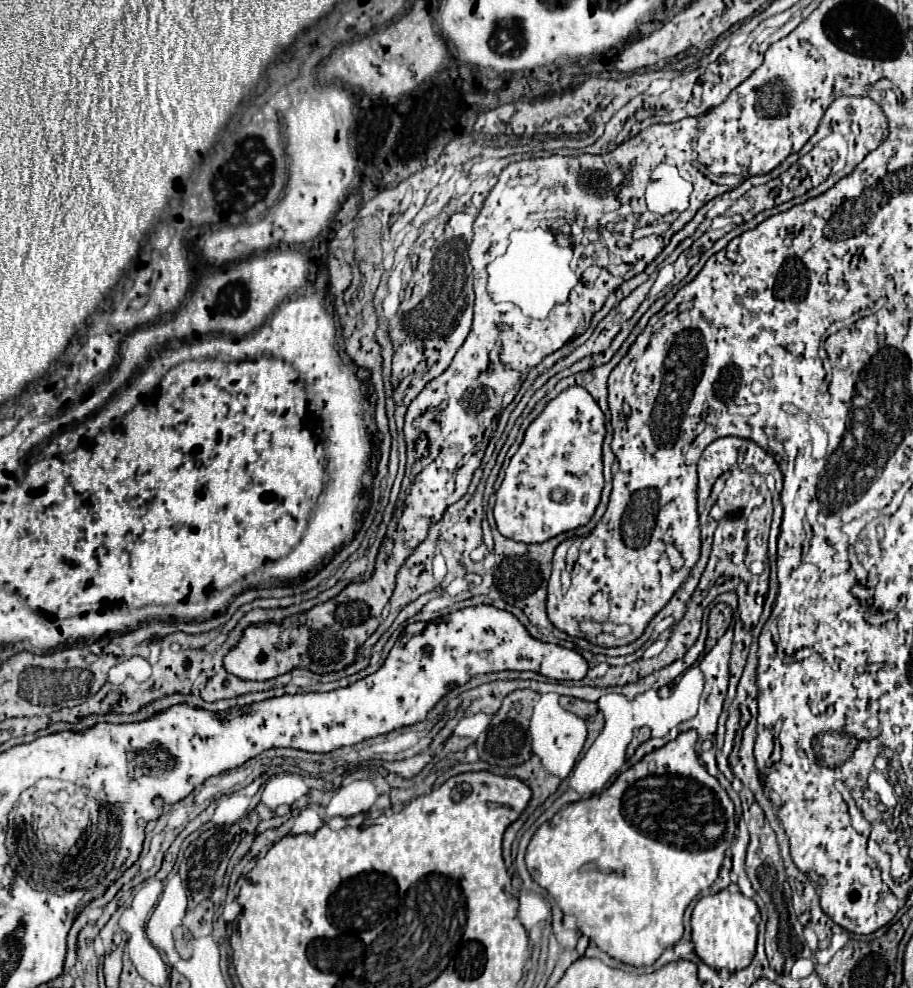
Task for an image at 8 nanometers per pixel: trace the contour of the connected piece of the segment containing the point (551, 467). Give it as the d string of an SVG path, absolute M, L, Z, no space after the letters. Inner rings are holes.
M570 386L564 392L560 392L554 400L550 400L542 410L542 414L528 426L518 452L512 456L506 468L504 482L496 492L494 518L500 534L516 542L532 544L532 542L546 542L560 532L568 532L588 524L588 520L594 516L600 504L600 494L604 488L604 476L602 476L604 432L606 432L606 418L602 416L602 410L594 402L594 398L582 386ZM552 490L562 490L566 498L562 502L554 502L550 498Z

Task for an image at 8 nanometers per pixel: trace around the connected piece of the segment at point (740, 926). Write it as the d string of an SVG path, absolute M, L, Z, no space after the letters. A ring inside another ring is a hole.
M722 890L712 896L704 896L696 902L692 912L692 944L698 958L714 970L742 970L746 968L756 952L760 912L754 900L746 898L738 890Z

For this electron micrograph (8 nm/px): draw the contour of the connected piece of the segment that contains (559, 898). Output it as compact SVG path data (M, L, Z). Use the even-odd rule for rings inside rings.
M688 730L682 732L676 740L668 742L666 746L646 754L640 762L636 762L634 766L630 766L626 772L622 772L610 788L606 788L600 794L594 794L588 800L578 800L578 802L570 802L566 804L562 810L558 810L552 820L544 822L536 834L532 836L528 850L526 850L526 866L528 872L532 876L532 880L542 886L544 890L548 890L548 894L556 900L556 904L560 906L560 910L564 914L572 914L576 918L576 926L582 934L586 934L600 950L604 950L610 958L616 958L628 966L634 968L644 968L644 966L652 966L660 954L674 946L684 932L682 926L682 916L684 910L688 908L688 904L706 888L710 888L710 884L716 880L720 868L722 868L722 860L724 860L724 852L730 846L730 842L734 840L734 830L736 830L736 822L734 822L734 804L728 798L728 794L724 792L724 788L720 786L720 782L708 774L708 770L698 762L698 754L694 750L696 746L696 730Z

